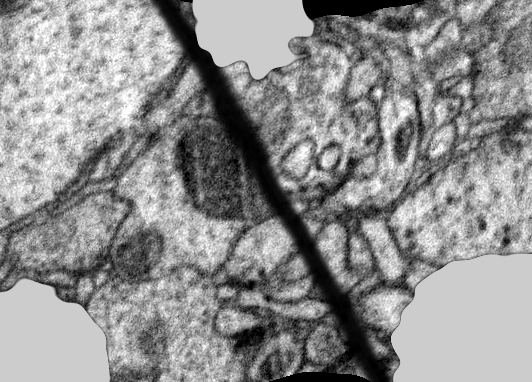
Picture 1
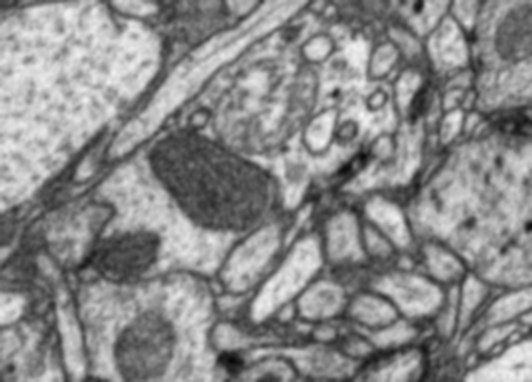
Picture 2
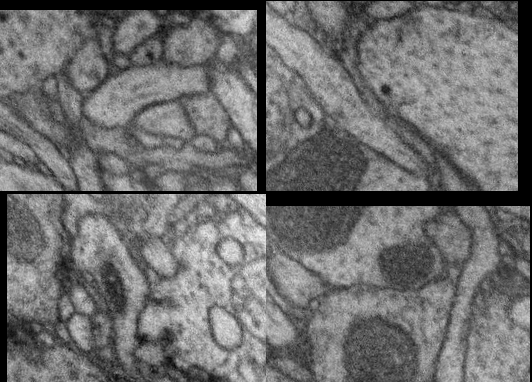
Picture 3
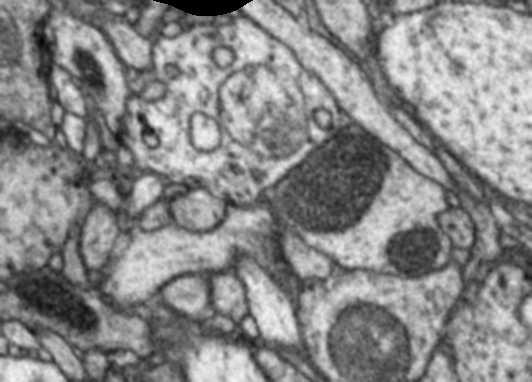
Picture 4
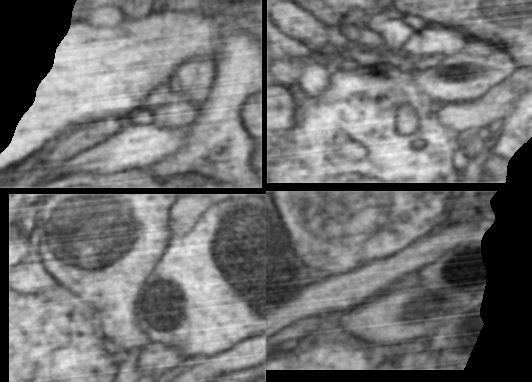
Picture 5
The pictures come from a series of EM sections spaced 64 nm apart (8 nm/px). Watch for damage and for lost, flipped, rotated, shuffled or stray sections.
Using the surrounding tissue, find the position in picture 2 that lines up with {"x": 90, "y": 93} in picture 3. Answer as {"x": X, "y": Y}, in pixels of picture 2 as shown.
{"x": 430, "y": 281}

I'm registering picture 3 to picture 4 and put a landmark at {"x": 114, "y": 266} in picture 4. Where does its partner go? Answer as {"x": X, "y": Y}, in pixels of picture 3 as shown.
{"x": 105, "y": 85}

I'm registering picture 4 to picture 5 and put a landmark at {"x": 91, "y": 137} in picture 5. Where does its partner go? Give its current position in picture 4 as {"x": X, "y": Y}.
{"x": 283, "y": 369}

